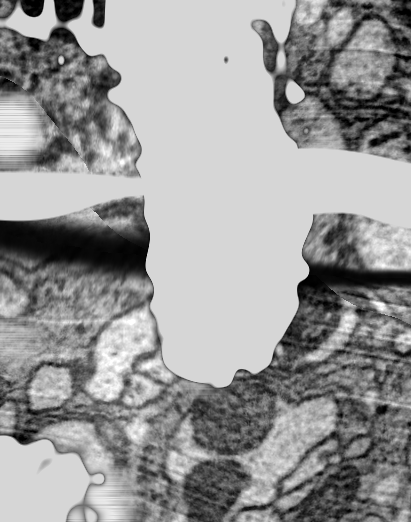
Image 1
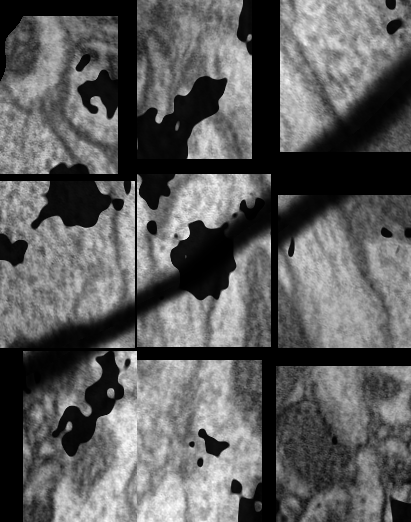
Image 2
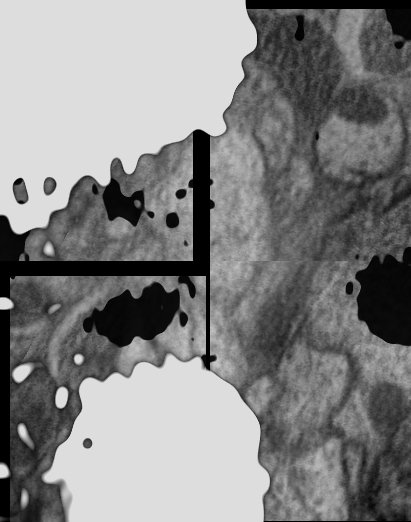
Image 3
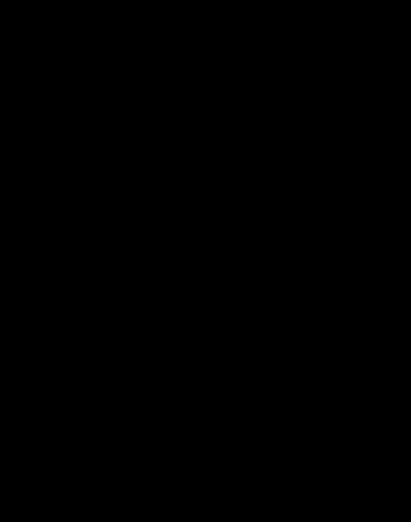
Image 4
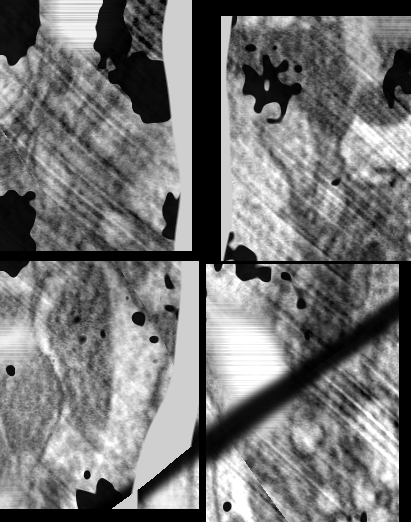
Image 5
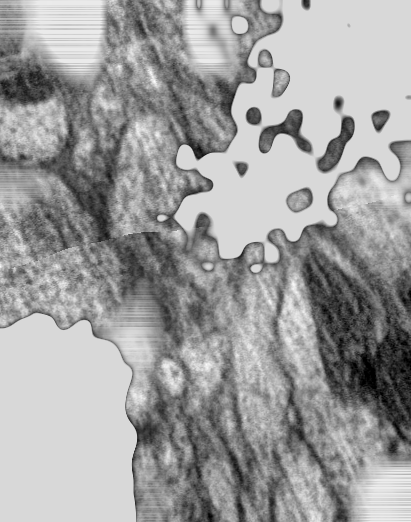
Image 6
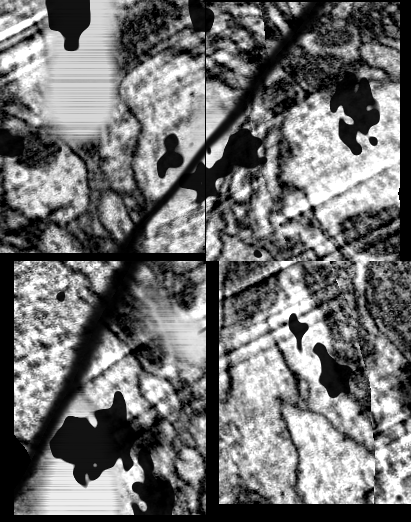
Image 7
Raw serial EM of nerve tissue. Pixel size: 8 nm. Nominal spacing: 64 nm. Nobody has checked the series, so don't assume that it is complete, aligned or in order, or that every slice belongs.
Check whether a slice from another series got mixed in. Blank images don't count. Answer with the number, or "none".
1

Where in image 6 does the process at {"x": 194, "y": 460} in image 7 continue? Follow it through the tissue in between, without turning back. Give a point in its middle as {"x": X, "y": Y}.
{"x": 167, "y": 452}

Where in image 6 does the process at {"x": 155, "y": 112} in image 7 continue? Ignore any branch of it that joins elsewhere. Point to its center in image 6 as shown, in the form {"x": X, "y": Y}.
{"x": 150, "y": 212}

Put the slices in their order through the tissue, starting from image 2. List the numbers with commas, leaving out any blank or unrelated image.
2, 6, 3, 5, 7

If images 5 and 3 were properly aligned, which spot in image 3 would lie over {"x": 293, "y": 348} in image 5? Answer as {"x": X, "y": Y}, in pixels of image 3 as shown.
{"x": 248, "y": 323}

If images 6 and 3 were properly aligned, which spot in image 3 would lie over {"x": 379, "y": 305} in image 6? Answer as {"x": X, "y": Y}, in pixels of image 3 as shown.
{"x": 55, "y": 340}

